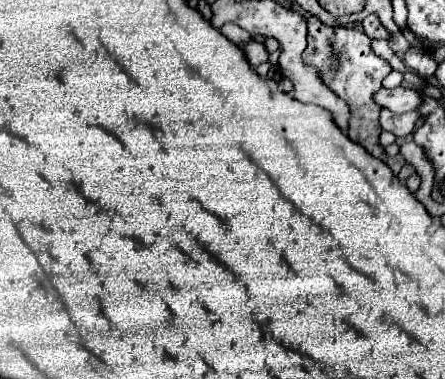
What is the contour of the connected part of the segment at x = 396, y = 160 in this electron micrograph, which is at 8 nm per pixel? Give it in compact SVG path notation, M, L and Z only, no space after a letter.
M310 17L308 21L308 47L302 53L302 61L306 65L312 65L324 85L334 91L340 99L344 99L350 107L350 127L348 137L368 149L374 157L386 161L386 165L398 173L404 165L402 157L390 157L386 155L384 147L378 141L378 135L382 133L382 127L378 123L378 115L382 107L374 101L374 93L382 89L384 77L392 71L388 61L374 55L370 49L370 37L364 31L356 31L352 27L328 27L318 17Z

